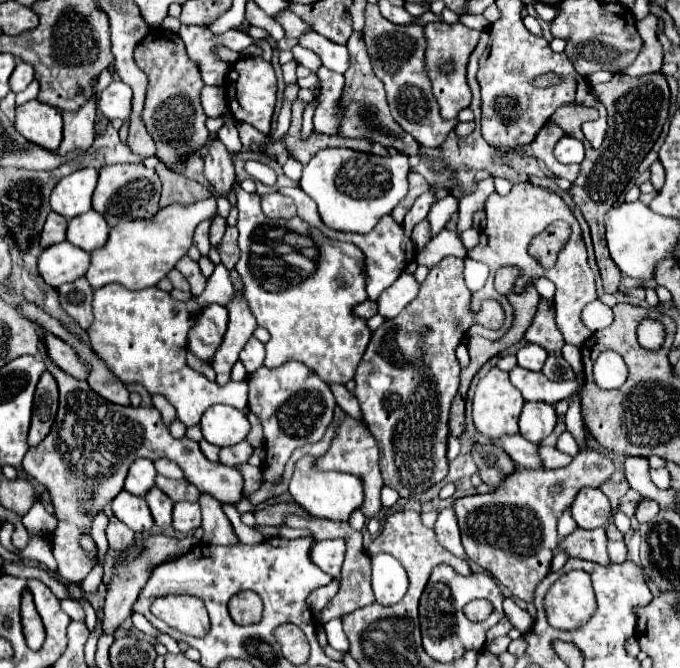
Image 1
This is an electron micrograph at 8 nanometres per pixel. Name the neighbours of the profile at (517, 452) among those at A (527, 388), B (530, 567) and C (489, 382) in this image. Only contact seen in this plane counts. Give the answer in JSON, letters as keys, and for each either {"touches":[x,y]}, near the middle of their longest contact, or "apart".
{"A":"apart","B":{"touches":[528,468]},"C":{"touches":[507,434]}}

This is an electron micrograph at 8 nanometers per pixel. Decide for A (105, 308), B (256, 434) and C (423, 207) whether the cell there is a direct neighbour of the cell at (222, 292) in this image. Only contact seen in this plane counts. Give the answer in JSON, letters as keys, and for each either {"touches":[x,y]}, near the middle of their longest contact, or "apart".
{"A":{"touches":[198,303]},"B":"apart","C":"apart"}

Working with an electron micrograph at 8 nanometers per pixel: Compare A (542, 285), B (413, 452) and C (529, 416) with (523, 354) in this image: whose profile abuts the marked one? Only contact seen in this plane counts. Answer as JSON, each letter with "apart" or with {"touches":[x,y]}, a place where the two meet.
{"A":"apart","B":"apart","C":"apart"}

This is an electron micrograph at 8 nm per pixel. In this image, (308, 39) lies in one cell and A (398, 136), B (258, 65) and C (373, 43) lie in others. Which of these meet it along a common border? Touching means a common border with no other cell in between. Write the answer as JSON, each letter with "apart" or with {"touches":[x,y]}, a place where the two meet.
{"A":{"touches":[349,57]},"B":"apart","C":"apart"}

